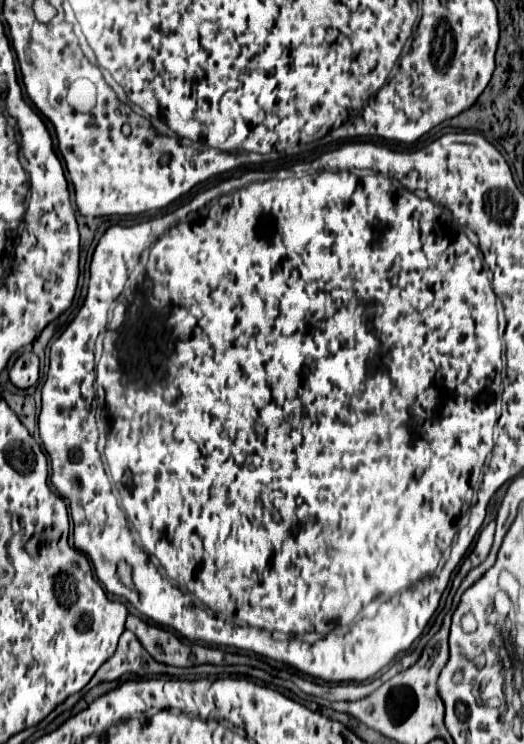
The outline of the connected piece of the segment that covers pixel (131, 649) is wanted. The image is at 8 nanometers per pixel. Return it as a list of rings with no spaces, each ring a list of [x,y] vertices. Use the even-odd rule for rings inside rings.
[[[125,630],[119,638],[119,646],[115,654],[91,678],[91,686],[97,686],[99,682],[119,680],[123,674],[147,676],[147,674],[171,674],[171,672],[173,672],[171,666],[165,666],[153,660],[149,652],[141,646],[137,636]]]

